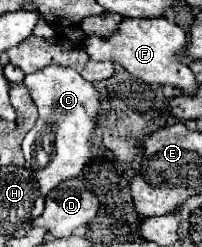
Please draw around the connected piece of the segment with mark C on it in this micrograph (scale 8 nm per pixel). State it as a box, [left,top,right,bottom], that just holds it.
[23,65,99,197]

